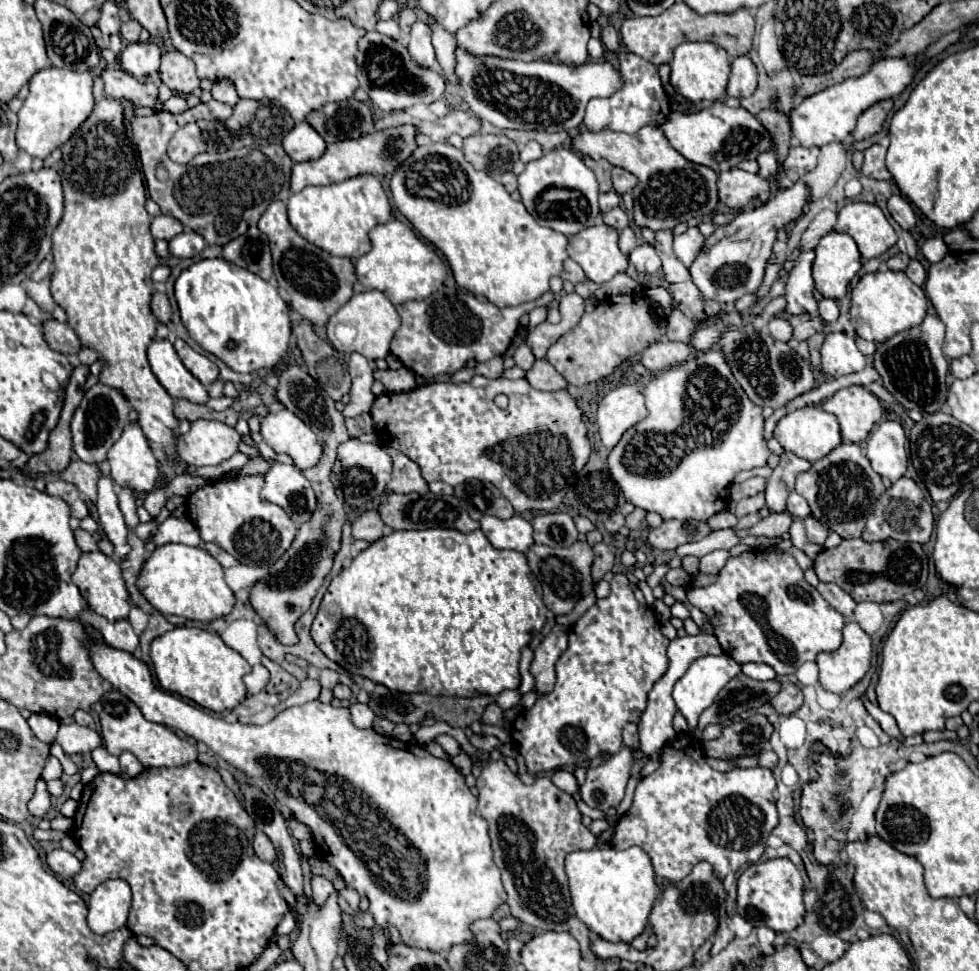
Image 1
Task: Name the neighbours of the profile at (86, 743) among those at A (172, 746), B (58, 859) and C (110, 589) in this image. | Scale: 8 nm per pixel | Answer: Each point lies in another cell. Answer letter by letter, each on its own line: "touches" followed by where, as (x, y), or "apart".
A: touches (101, 736)
B: apart
C: apart

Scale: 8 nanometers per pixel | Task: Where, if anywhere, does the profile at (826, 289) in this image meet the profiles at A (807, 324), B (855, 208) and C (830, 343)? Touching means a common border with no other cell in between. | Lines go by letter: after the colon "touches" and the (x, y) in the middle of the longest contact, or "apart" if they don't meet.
A: apart
B: touches (853, 240)
C: apart

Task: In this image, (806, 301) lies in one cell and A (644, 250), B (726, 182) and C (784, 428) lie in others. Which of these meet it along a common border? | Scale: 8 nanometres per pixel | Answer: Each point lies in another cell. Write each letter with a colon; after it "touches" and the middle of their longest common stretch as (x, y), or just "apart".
A: apart
B: apart
C: apart

